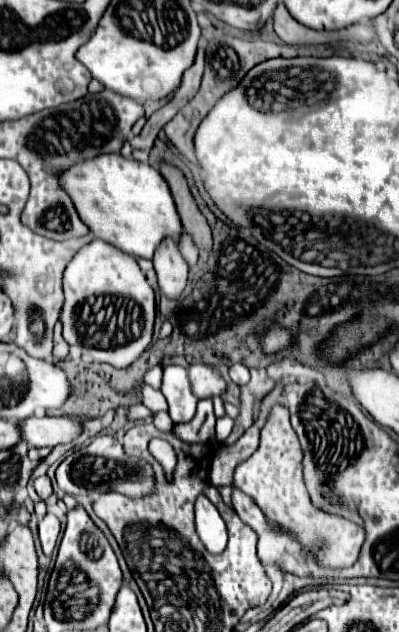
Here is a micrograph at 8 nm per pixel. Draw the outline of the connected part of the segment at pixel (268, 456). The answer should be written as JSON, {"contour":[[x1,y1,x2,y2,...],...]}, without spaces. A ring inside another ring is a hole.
{"contour":[[275,404,271,410,263,430,261,430,261,442,255,454,241,462,235,472,235,483,239,482,237,488,247,488,247,494,251,496,257,505,269,516,269,522,283,526,289,526,295,530,301,544,313,552,318,562,327,568,327,562,339,562,339,568,351,566,360,554,362,544,365,540,365,531,357,524,339,516,329,516,323,512,315,512,309,496,305,492,303,484,303,472,301,472,301,446,295,436,295,430,291,428,287,408,281,404],[322,539,324,547,320,548,316,542]]}

